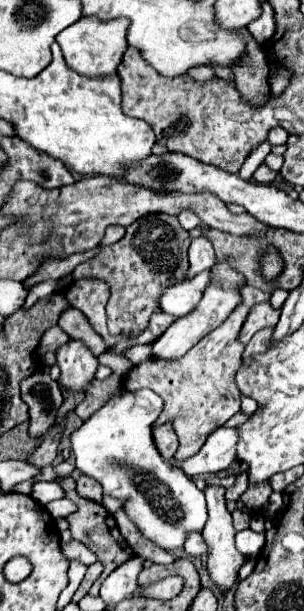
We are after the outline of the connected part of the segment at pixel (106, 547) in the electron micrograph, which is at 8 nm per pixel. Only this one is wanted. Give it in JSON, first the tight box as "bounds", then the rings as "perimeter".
{"bounds":[63,478,133,572],"perimeter":[[[63,478],[63,490],[65,490],[65,498],[73,500],[77,504],[77,510],[73,514],[67,516],[69,520],[69,532],[75,540],[79,542],[85,542],[85,546],[89,550],[93,550],[95,554],[99,554],[99,560],[109,568],[109,572],[113,568],[117,568],[119,564],[123,564],[125,560],[129,560],[133,556],[131,548],[127,546],[127,542],[123,540],[123,536],[119,534],[117,530],[117,524],[115,524],[115,518],[97,502],[91,502],[91,500],[85,500],[81,498],[77,492],[75,492],[75,480],[73,478]]]}

